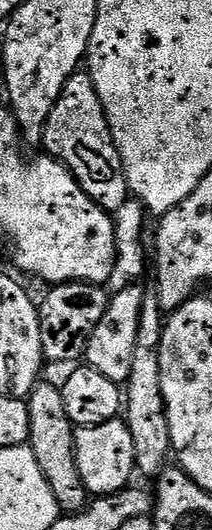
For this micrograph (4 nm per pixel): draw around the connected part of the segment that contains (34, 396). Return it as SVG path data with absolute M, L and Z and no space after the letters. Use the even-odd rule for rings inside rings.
M47 380L31 389L26 399L29 408L29 445L33 456L37 456L37 464L41 472L45 472L45 480L49 480L49 488L57 500L60 511L79 512L88 505L89 495L81 480L81 472L77 472L77 456L75 455L75 427L69 420L69 412L65 412L63 391Z

